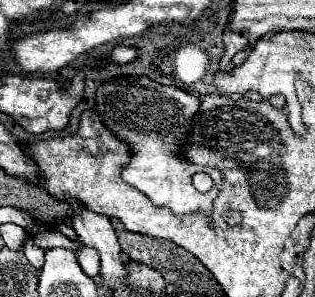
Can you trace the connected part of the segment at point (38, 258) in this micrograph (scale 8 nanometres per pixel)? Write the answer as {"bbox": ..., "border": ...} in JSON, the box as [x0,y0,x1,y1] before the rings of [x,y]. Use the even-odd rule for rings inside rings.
{"bbox":[22,233,44,269],"border":[[[28,233],[26,239],[24,239],[22,253],[26,255],[26,259],[28,259],[36,269],[42,267],[42,263],[44,263],[44,249],[40,249],[40,247],[34,243],[34,237],[32,237],[30,233]]]}

